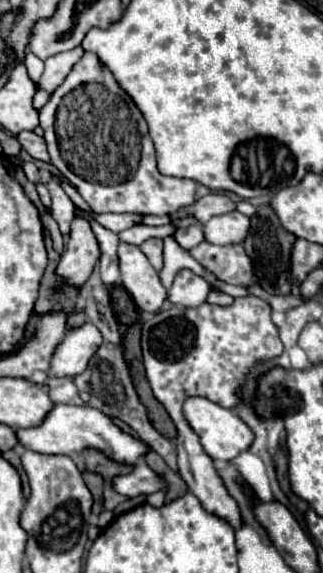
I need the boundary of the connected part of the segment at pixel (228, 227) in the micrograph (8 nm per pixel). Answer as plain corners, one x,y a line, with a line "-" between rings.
230,211
218,217
212,217
204,225
204,237
206,241
214,245
230,245
230,243
242,243
250,227
250,219
238,211

